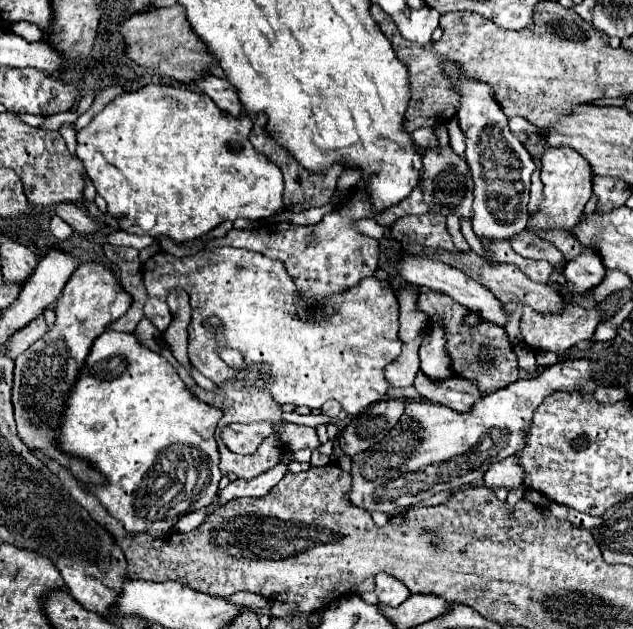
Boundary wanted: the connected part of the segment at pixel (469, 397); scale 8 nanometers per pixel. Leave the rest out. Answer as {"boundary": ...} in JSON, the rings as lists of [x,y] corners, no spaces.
{"boundary":[[[417,374],[413,386],[425,400],[447,406],[457,412],[469,412],[473,408],[473,404],[483,396],[483,392],[479,390],[475,380],[467,380],[467,378],[459,378],[459,376],[437,384],[437,382],[425,378],[425,374]]]}

